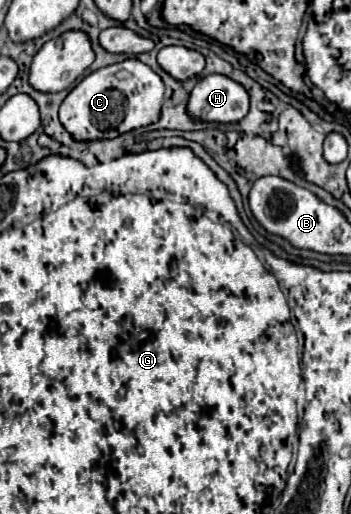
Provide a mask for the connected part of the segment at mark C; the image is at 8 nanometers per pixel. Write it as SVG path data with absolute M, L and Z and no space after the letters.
M127 58L119 64L99 68L85 76L63 100L59 120L75 140L115 138L123 132L157 122L165 84L151 66L137 58Z

